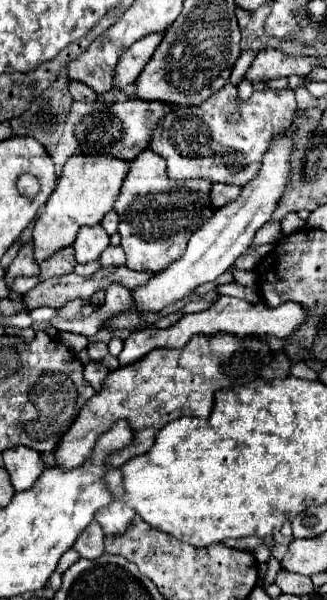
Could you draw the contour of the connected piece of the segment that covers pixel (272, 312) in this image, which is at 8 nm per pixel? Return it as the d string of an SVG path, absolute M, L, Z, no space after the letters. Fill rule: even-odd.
M218 296L218 300L204 312L196 312L196 314L186 314L184 318L180 318L176 324L168 326L168 328L148 328L148 330L134 330L126 340L124 340L124 350L120 352L118 360L120 366L138 362L140 358L144 358L150 350L154 348L184 348L186 342L194 336L194 334L216 334L216 332L230 332L236 336L248 336L248 334L256 334L256 336L278 336L278 338L290 338L302 324L304 324L304 306L300 306L298 302L284 302L276 308L264 306L264 302L252 304L240 298L232 298L232 296Z

